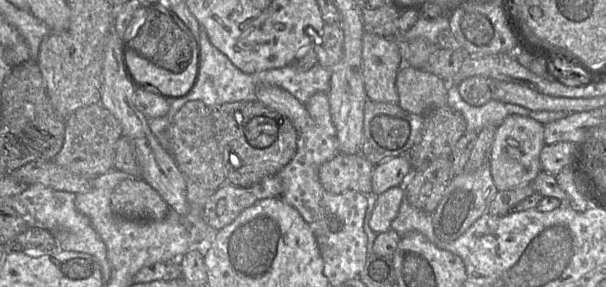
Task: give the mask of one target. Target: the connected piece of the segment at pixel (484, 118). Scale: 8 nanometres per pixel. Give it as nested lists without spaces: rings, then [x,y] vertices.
[[[449,85],[447,106],[459,112],[466,121],[466,130],[480,132],[486,126],[499,126],[509,115],[529,116],[527,108],[491,99],[485,105],[474,107],[466,103],[460,96],[457,85]]]

